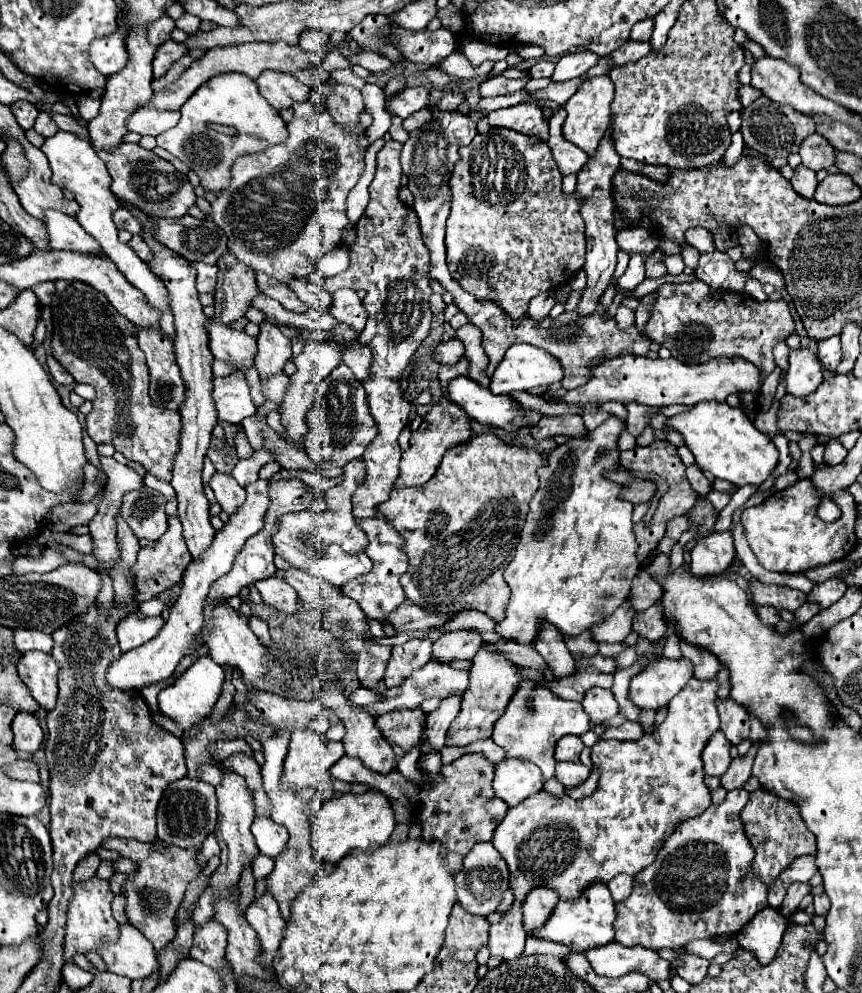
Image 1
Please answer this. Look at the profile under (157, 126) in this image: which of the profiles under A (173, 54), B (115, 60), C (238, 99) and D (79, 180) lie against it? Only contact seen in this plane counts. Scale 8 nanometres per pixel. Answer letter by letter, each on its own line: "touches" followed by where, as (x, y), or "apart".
A: apart
B: apart
C: touches (171, 128)
D: apart

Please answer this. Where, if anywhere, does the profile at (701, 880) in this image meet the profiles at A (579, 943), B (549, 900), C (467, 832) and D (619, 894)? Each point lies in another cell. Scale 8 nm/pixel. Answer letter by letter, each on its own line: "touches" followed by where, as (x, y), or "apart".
A: touches (614, 920)
B: apart
C: apart
D: touches (630, 892)

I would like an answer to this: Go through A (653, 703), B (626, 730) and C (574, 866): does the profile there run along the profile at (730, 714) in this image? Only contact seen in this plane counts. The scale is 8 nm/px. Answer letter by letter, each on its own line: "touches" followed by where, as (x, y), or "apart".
A: apart
B: apart
C: touches (717, 714)

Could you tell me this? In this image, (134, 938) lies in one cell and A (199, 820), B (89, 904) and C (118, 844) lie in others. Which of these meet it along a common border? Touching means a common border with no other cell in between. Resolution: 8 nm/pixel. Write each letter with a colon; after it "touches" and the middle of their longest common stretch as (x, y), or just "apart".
A: apart
B: touches (110, 940)
C: touches (144, 936)

